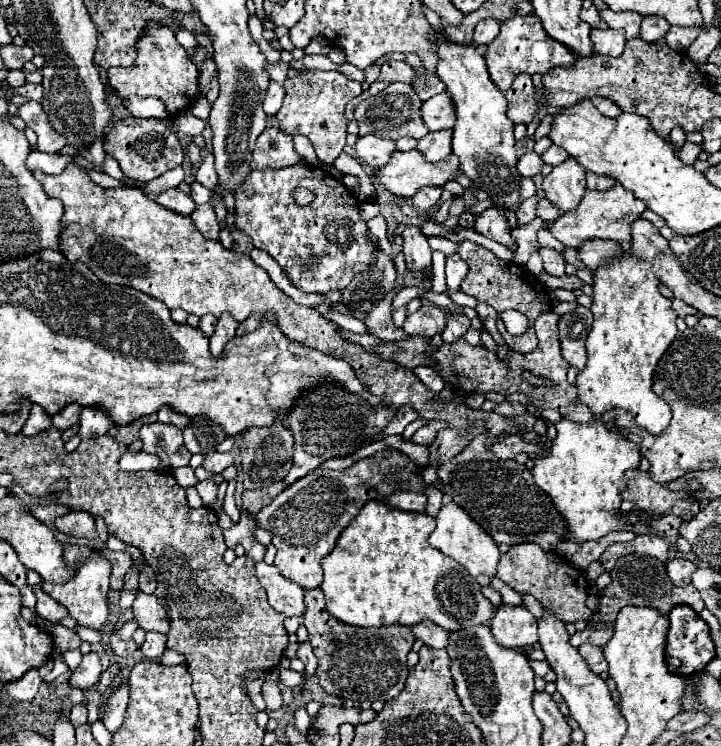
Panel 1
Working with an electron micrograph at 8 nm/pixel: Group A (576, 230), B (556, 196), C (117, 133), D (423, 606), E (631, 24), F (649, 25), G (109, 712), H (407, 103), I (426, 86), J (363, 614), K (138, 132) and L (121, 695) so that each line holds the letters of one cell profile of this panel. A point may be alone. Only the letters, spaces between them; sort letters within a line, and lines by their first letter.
A
B
C K
D J
E
F
G L
H
I

